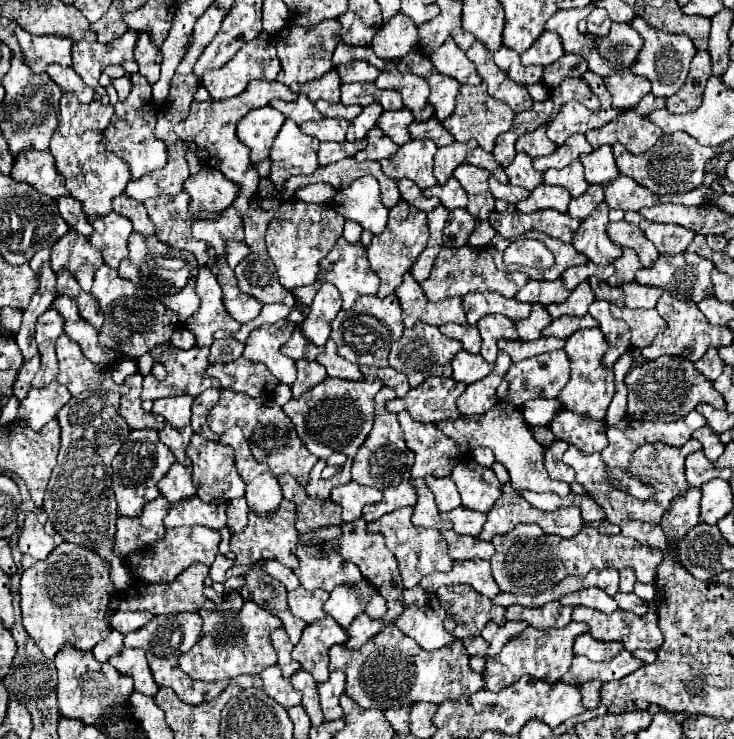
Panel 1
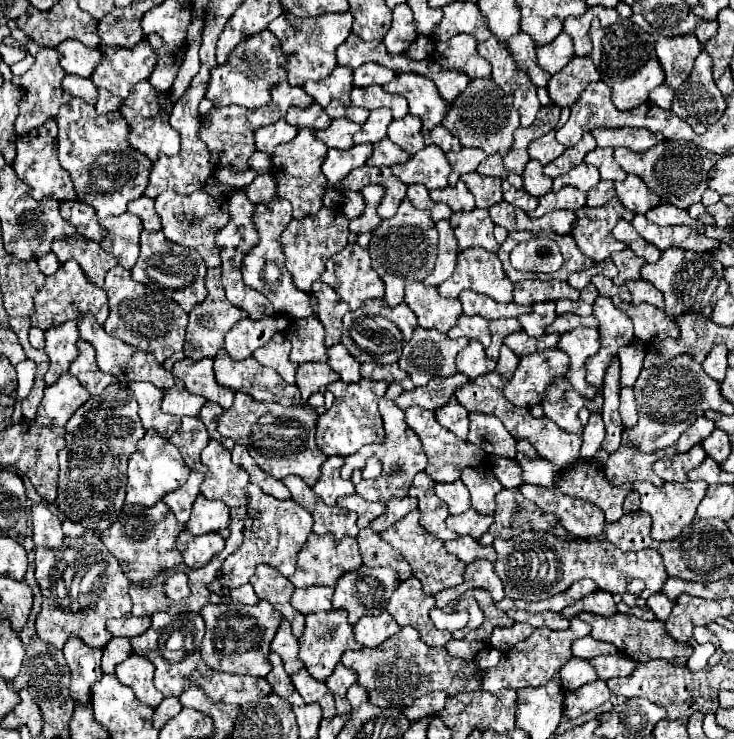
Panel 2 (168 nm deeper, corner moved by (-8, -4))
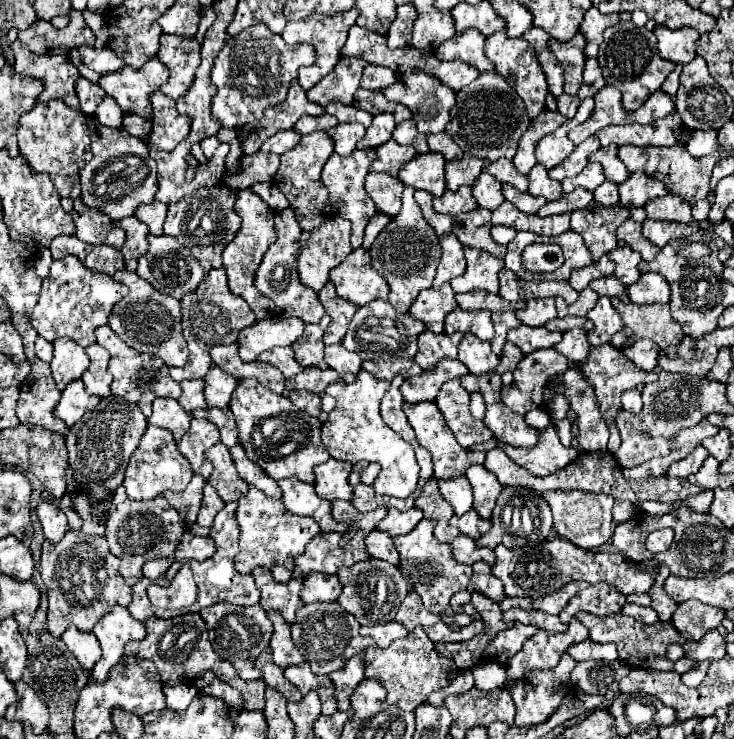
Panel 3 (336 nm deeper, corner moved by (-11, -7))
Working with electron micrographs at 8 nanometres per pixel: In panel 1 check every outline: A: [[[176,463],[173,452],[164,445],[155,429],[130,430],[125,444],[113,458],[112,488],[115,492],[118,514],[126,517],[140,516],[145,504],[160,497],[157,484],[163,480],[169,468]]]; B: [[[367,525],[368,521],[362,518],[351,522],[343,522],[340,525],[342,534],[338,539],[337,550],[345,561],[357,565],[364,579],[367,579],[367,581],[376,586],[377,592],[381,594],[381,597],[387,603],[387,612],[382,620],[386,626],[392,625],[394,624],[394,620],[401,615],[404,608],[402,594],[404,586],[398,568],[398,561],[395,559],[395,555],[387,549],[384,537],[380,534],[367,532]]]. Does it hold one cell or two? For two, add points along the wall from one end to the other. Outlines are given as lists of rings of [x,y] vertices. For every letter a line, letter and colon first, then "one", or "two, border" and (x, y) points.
A: one
B: one

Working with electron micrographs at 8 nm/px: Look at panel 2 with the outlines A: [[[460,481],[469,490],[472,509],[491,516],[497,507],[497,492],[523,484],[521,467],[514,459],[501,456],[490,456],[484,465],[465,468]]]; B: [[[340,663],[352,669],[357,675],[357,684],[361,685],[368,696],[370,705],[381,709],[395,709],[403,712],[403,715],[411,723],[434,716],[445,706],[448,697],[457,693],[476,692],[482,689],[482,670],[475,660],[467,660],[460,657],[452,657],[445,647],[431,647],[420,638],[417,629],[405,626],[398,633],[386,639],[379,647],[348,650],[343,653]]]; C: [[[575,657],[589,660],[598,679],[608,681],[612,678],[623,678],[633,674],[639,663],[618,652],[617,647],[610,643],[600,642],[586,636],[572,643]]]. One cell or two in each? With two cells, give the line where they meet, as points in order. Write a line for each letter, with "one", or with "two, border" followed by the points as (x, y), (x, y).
A: two, border (488, 461), (493, 475), (503, 487)
B: two, border (448, 696), (443, 691), (433, 691), (424, 694), (417, 698), (403, 712)
C: two, border (618, 652), (593, 656), (589, 660)

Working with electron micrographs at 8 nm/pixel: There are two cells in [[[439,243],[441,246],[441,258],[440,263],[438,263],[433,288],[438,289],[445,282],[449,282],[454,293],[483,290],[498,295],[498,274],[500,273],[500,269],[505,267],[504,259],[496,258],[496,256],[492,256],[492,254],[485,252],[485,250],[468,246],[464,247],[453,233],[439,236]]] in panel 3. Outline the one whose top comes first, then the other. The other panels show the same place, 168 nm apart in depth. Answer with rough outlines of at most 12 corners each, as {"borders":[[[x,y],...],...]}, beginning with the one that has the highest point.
{"borders":[[[456,235],[439,236],[433,288],[462,276],[467,262]],[[465,246],[462,276],[449,280],[454,293],[497,294],[504,259]]]}

